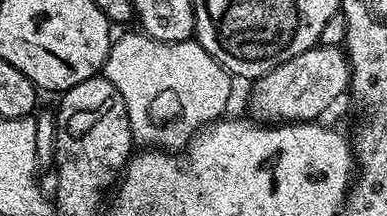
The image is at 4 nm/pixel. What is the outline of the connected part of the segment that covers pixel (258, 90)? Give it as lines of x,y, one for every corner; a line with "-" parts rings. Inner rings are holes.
316,45
307,52
300,53
299,56
292,57
286,64
281,64
278,68
256,79
251,92
251,108
256,119
283,124
290,122
311,122
318,121
341,94
345,94
349,87
349,62
344,51
338,46

